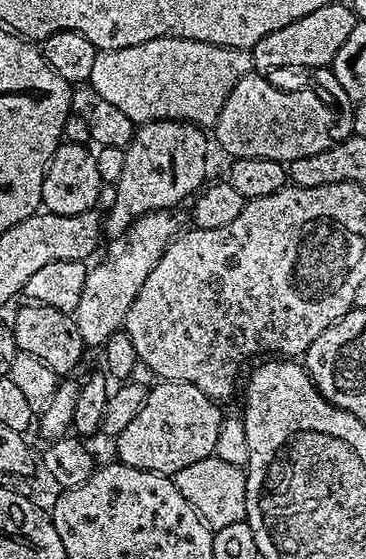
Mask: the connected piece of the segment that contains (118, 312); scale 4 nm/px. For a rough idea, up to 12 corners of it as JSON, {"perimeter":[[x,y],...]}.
{"perimeter":[[137,216],[126,244],[87,270],[72,313],[87,348],[123,330],[140,285],[179,231]]}

